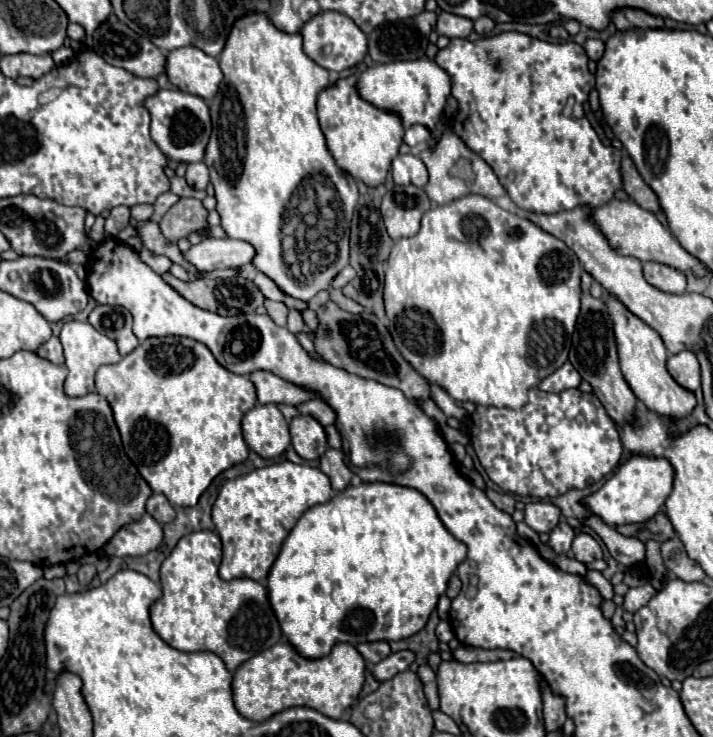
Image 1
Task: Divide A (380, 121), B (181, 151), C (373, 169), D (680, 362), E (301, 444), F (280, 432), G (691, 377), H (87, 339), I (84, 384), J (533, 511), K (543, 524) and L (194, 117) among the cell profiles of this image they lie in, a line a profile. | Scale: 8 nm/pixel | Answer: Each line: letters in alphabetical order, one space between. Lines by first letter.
A C
B L
D G
E
F
H I
J K

